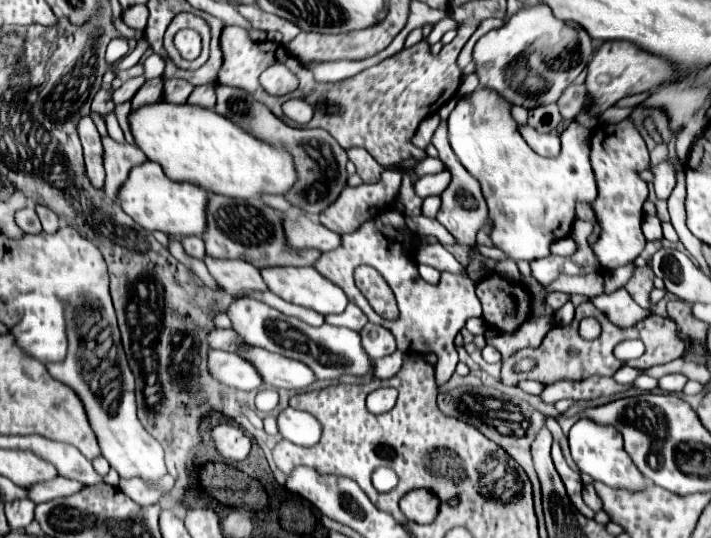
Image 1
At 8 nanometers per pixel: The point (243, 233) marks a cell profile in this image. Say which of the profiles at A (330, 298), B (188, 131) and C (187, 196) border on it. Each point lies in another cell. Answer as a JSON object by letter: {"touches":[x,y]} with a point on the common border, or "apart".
{"A":{"touches":[286,265]},"B":{"touches":[232,196]},"C":{"touches":[205,213]}}

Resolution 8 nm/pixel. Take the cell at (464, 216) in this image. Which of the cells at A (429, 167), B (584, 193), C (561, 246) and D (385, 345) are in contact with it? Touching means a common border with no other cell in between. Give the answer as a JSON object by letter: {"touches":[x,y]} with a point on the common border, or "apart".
{"A":{"touches":[442,162]},"B":{"touches":[467,171]},"C":"apart","D":"apart"}

